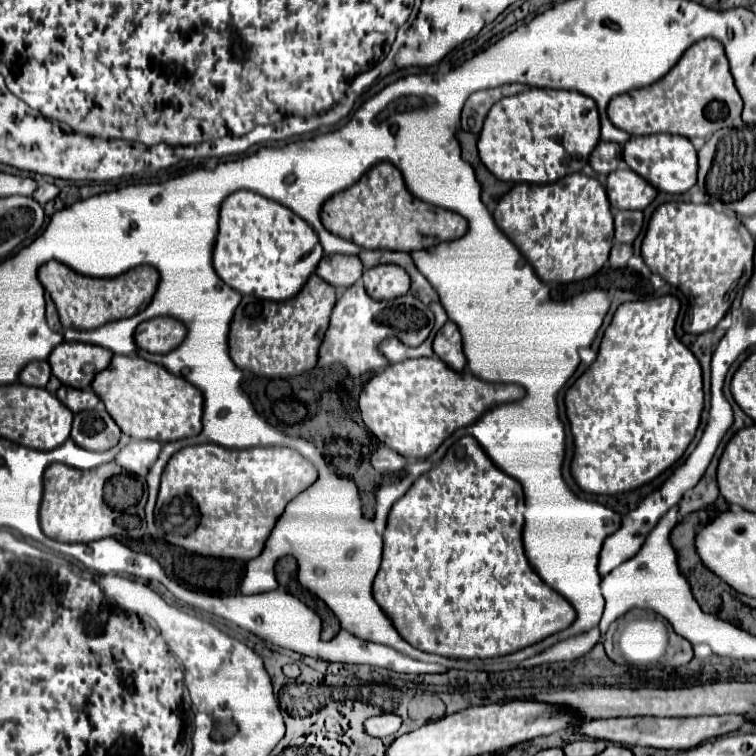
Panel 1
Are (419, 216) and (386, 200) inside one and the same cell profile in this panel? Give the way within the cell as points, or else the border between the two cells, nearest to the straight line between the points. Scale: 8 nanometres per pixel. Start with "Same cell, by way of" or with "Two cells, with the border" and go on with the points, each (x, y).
Same cell, by way of (395, 213)

